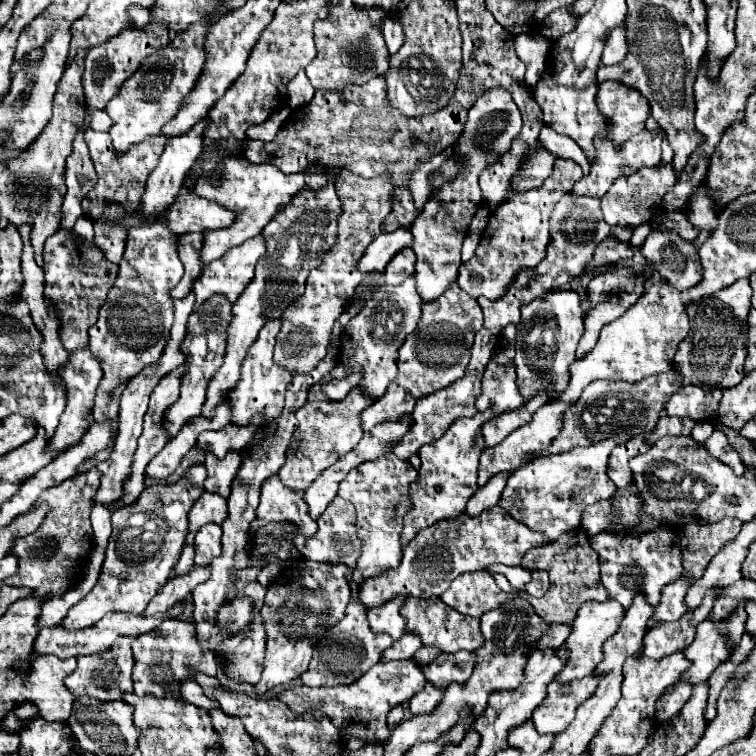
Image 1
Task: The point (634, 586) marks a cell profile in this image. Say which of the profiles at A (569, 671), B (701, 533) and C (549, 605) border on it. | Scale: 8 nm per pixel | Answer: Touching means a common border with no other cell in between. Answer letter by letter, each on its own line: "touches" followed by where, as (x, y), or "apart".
A: touches (618, 601)
B: touches (680, 553)
C: touches (598, 567)

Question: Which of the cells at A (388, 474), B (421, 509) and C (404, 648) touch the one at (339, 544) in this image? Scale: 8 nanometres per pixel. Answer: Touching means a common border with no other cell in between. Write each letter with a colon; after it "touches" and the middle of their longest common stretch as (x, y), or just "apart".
A: touches (355, 525)
B: apart
C: apart

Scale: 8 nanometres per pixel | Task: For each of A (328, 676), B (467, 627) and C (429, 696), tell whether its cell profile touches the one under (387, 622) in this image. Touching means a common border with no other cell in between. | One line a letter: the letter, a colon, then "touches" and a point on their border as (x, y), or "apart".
A: touches (374, 629)
B: touches (403, 616)
C: apart

